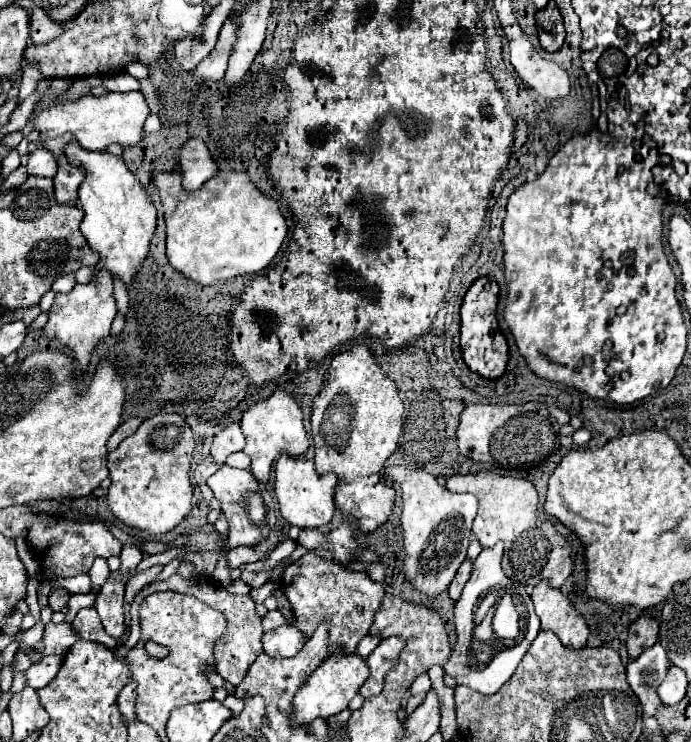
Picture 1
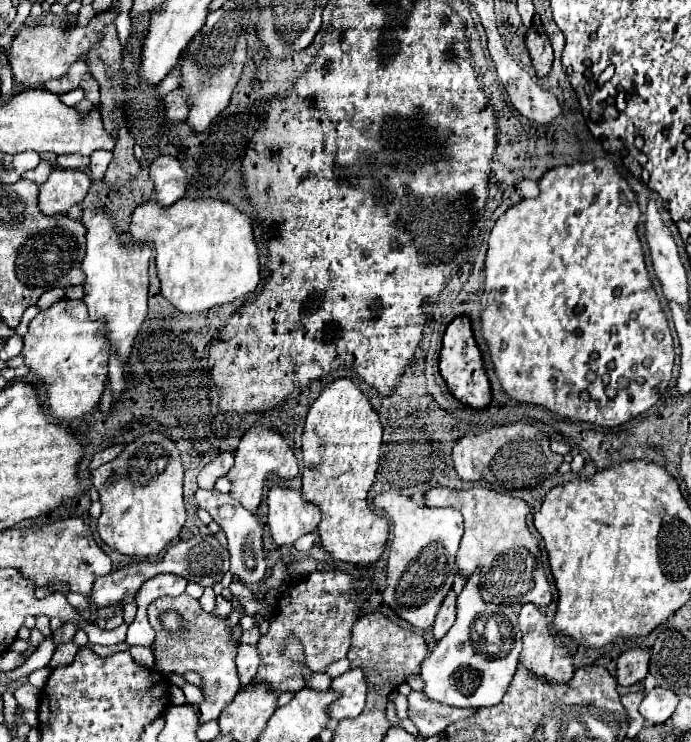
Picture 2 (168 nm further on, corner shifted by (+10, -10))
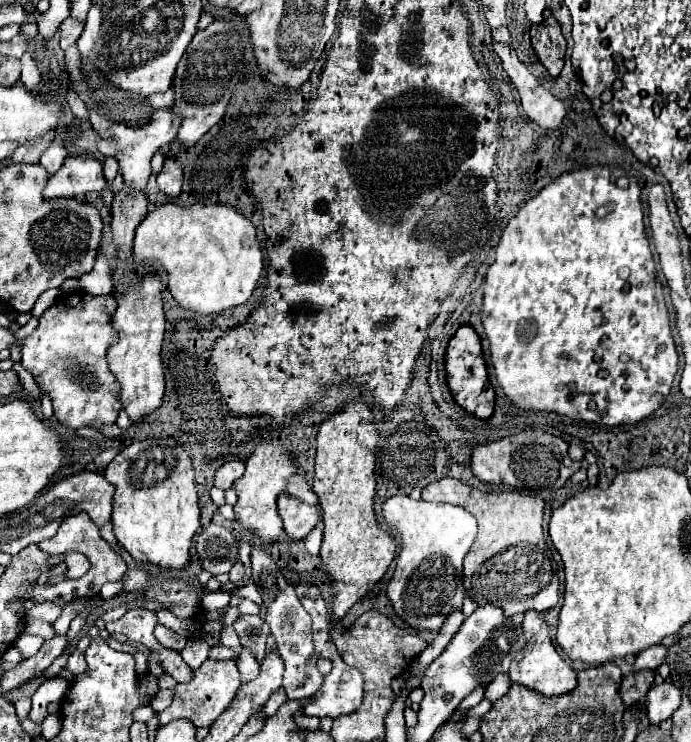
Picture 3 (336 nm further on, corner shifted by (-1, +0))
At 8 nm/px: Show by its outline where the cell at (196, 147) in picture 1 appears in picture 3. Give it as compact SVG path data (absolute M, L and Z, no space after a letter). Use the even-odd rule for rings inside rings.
M173 156L165 158L163 168L157 174L157 188L165 192L169 198L177 198L181 192L181 184L183 184L183 168Z

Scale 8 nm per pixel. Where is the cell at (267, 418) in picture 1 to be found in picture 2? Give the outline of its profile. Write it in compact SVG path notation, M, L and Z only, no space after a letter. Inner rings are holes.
M268 426L250 428L240 440L240 446L236 450L236 462L234 462L232 470L228 472L228 480L232 482L230 496L236 498L252 514L258 514L258 506L262 502L262 494L268 484L268 476L278 476L280 480L288 480L282 476L288 474L288 468L292 468L290 464L292 466L296 464L294 452L288 448L286 440L274 428L268 428Z

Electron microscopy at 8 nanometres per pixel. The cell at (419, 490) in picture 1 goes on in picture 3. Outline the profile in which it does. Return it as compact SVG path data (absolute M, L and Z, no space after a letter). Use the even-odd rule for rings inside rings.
M407 494L387 498L383 516L387 524L401 532L401 550L387 596L405 624L437 632L447 614L463 604L463 560L475 540L477 520L461 506L413 500Z

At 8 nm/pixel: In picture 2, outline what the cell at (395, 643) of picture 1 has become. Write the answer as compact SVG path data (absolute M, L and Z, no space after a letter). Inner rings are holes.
M348 670L346 674L332 680L330 690L338 692L340 698L328 706L328 716L334 720L356 718L364 710L366 700L366 682L362 670Z

